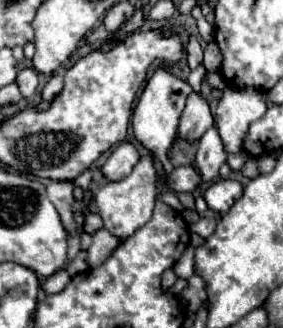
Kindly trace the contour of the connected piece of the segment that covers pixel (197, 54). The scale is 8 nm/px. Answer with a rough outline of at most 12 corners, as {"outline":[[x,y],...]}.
{"outline":[[193,36],[187,42],[189,68],[195,70],[203,60],[203,50]]}

